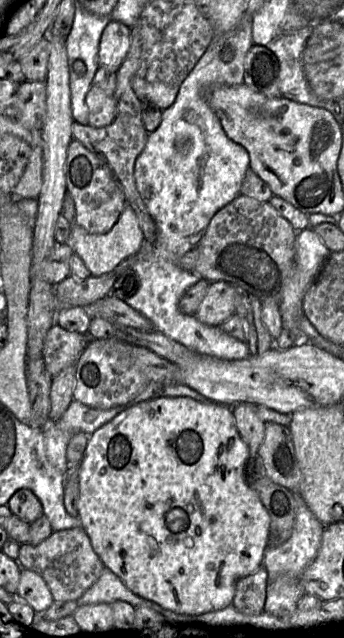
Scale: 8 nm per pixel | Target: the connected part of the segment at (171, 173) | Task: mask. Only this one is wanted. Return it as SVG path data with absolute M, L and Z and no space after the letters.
M242 18L240 22L230 31L225 33L218 33L214 32L213 35L204 50L201 57L198 59L196 64L194 65L193 69L188 73L185 79L179 86L178 92L176 94L175 100L169 107L161 110L161 122L159 126L151 133L148 133L146 145L140 155L137 157L135 164L134 164L134 180L136 189L142 198L149 214L155 221L155 224L158 229L158 239L156 243L152 244L153 250L151 256L138 256L132 264L127 267L123 272L119 275L117 280L114 282L110 295L114 296L122 301L124 301L127 305L132 307L133 309L140 312L143 316L145 316L153 325L155 331L161 332L167 338L185 346L186 348L197 352L199 354L212 356L218 359L233 361L233 360L241 360L249 356L249 350L247 344L243 341L240 341L226 332L224 332L219 326L210 326L206 325L198 320L195 315L188 315L184 314L179 309L179 300L184 294L184 292L190 288L191 286L195 285L202 277L195 272L187 272L180 268L176 264L176 259L182 257L187 252L194 249L198 243L200 242L201 238L203 237L207 226L214 216L214 214L219 211L222 207L230 203L240 194L240 187L242 180L246 171L249 169L249 155L247 151L239 144L230 140L226 134L224 133L221 124L205 99L205 92L214 85L237 85L243 82L243 61L244 57L248 51L248 49L252 46L251 40L251 22L250 18Z

